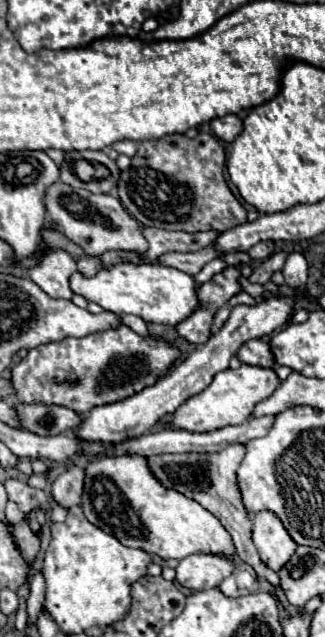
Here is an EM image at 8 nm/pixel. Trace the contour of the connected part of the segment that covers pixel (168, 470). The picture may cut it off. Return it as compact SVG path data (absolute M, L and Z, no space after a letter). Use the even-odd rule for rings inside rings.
M235 442L235 446L227 446L227 450L211 452L211 454L191 452L191 454L151 456L151 458L147 458L147 464L163 486L181 492L183 496L199 502L205 510L209 510L213 516L217 516L219 522L225 526L225 530L231 534L235 548L239 552L239 558L243 562L251 564L253 570L257 572L257 576L265 578L271 586L279 586L279 576L261 562L257 548L253 546L253 540L251 540L251 522L245 514L241 496L239 496L239 488L235 482L235 472L239 468L243 456L245 456L245 446L239 446L239 442Z

